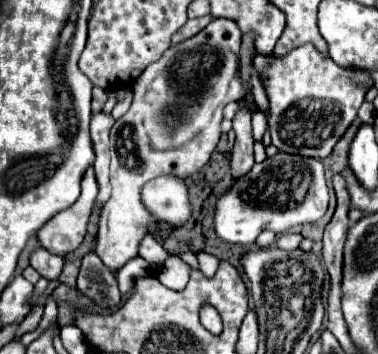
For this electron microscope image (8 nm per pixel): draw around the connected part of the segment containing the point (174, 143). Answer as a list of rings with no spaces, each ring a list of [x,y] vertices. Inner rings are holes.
[[[214,19],[204,31],[172,45],[164,55],[148,65],[134,81],[134,101],[110,131],[110,183],[112,195],[104,203],[98,223],[96,255],[116,273],[138,255],[140,239],[156,219],[140,201],[144,183],[172,173],[182,179],[200,171],[216,149],[222,129],[222,109],[246,97],[240,79],[242,33],[230,19]]]

